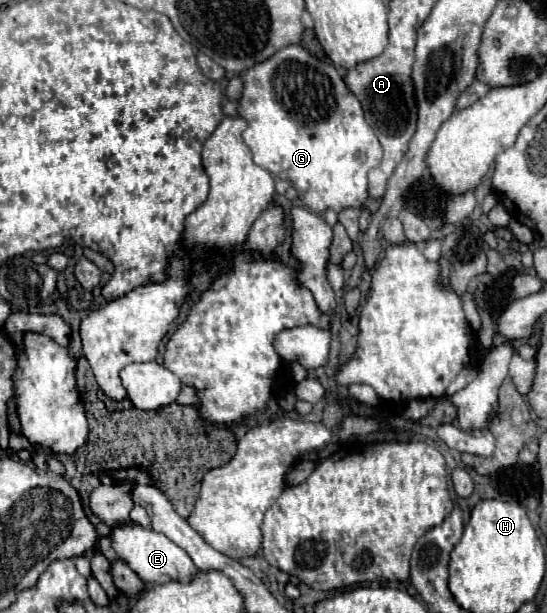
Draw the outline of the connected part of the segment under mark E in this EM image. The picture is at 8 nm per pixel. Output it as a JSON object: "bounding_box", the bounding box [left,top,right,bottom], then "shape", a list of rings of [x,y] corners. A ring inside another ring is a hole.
{"bounding_box":[111,524,197,584],"shape":[[[139,524],[117,526],[111,532],[111,540],[119,558],[123,558],[129,564],[129,568],[137,572],[137,576],[147,584],[165,584],[171,580],[191,582],[197,574],[197,566],[193,564],[189,554],[183,548],[179,548],[175,542],[171,542],[167,536],[151,528],[143,528]]]}

